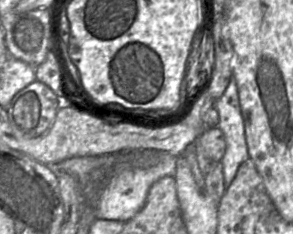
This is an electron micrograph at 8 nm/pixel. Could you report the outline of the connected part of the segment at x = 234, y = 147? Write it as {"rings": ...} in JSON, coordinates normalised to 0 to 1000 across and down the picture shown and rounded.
{"rings":[[[792,325],[761,406],[734,432],[747,479],[747,543],[771,598],[771,645],[754,679],[768,799],[795,774],[816,709],[850,675],[836,534],[823,474],[812,372]]]}

